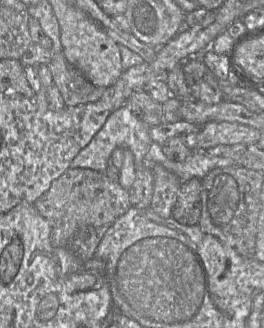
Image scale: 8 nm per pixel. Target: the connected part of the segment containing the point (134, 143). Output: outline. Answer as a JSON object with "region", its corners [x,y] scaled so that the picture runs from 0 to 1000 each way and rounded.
{"region":[[[477,311],[447,335],[424,341],[379,396],[348,418],[341,433],[303,457],[273,488],[265,509],[330,512],[394,524],[409,506],[409,488],[439,451],[481,451],[500,460],[511,485],[511,521],[530,503],[561,503],[549,473],[564,457],[576,427],[564,412],[564,387],[534,369],[500,338],[489,311]]]}

